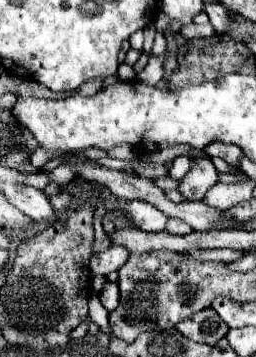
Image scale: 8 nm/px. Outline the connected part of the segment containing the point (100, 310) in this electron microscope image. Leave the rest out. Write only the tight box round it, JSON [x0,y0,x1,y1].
[89,295,111,335]

